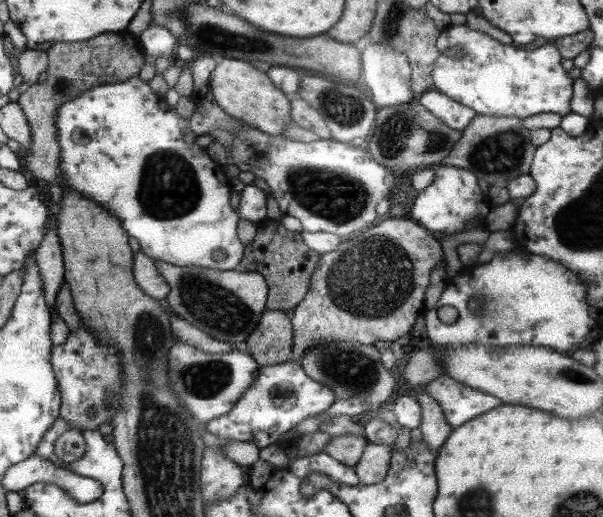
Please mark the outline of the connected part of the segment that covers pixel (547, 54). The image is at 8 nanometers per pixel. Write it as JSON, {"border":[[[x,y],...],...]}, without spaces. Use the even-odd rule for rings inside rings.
{"border":[[[467,24],[450,25],[437,39],[441,54],[434,66],[433,89],[480,115],[524,119],[539,113],[556,113],[562,117],[570,114],[574,79],[562,67],[558,47],[552,41],[532,51],[512,45],[502,44],[486,33],[470,29]],[[448,47],[455,48],[454,57],[442,54]]]}

